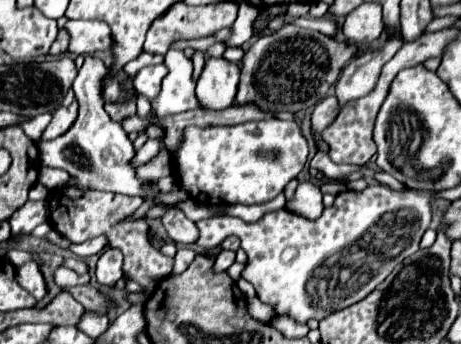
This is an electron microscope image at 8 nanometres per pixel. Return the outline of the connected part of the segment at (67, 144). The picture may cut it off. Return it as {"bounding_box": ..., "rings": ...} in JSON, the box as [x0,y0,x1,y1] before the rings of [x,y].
{"bounding_box":[38,56,148,198],"rings":[[[86,56],[74,80],[74,94],[80,104],[78,120],[66,134],[58,136],[56,140],[44,140],[38,144],[40,164],[68,172],[70,178],[74,178],[80,188],[86,186],[90,190],[146,198],[142,186],[148,182],[140,180],[136,176],[136,168],[132,166],[136,150],[128,140],[128,134],[122,130],[122,126],[118,122],[113,122],[104,110],[102,76],[106,76],[106,72],[108,68],[102,62],[98,62],[92,56]]]}

